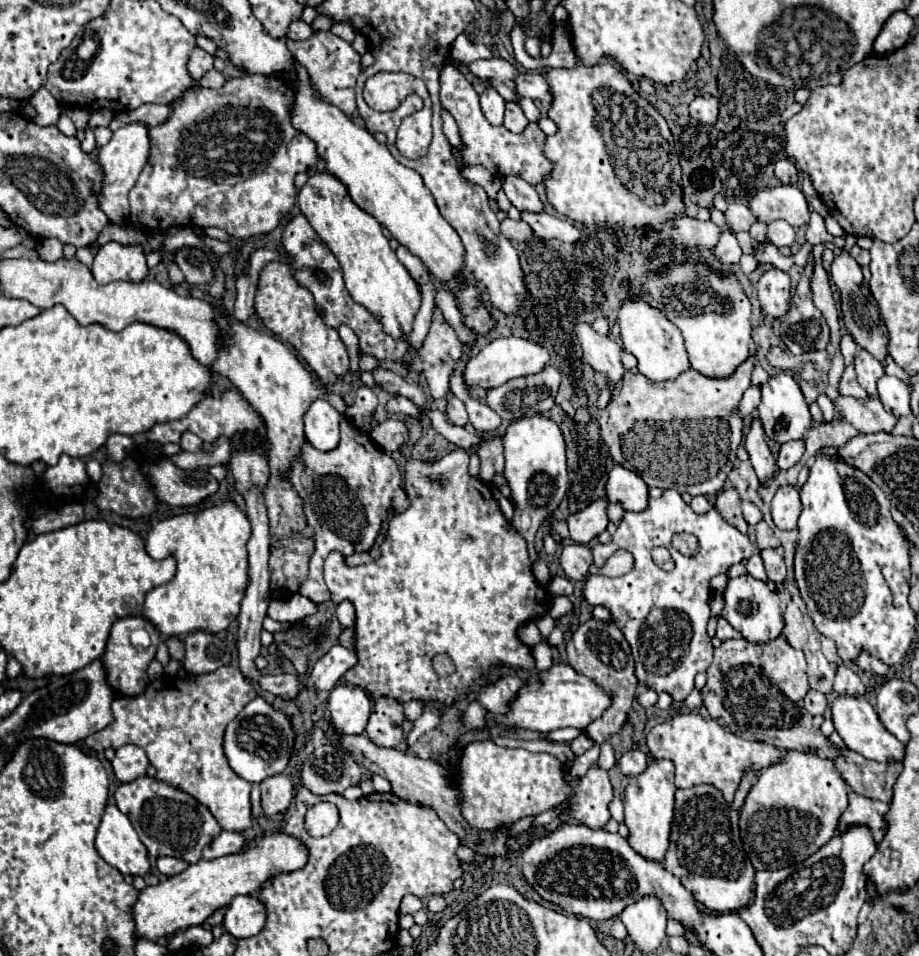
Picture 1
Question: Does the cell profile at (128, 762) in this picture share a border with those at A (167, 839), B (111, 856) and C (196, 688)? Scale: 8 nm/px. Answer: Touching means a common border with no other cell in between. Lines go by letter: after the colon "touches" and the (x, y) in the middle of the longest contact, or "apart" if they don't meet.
A: touches (133, 779)
B: apart
C: touches (139, 746)

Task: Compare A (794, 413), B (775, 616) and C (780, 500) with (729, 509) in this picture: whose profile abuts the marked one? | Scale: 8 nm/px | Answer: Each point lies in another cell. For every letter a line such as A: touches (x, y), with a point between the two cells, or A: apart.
A: apart
B: apart
C: apart

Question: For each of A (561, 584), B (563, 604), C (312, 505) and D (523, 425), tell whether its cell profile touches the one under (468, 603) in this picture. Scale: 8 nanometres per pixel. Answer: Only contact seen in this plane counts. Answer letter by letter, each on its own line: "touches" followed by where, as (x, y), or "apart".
A: touches (548, 591)
B: touches (550, 604)
C: touches (323, 569)
D: touches (521, 535)

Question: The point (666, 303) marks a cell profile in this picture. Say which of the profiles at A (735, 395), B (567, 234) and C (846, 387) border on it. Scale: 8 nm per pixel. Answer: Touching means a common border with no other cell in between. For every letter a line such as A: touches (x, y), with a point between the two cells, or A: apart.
A: touches (720, 378)
B: apart
C: apart

